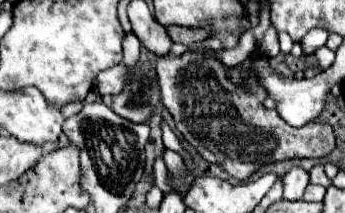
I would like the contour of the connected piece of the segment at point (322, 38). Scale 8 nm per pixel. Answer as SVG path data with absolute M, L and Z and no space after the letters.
M316 27L316 29L312 29L312 31L308 31L306 33L306 37L300 41L302 43L302 47L304 47L304 55L312 55L318 47L322 47L324 43L326 43L326 39L328 39L328 29L320 29L320 27Z

